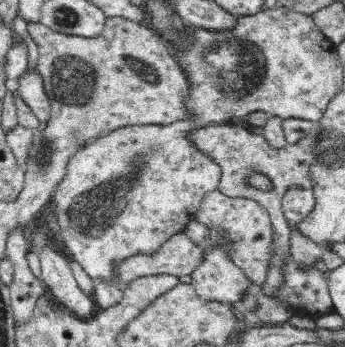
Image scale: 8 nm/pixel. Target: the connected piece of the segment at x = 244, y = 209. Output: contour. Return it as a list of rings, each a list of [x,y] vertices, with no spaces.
[[[214,190],[201,200],[193,218],[210,229],[208,241],[224,243],[224,245],[207,245],[207,247],[221,246],[223,250],[226,249],[233,263],[247,274],[255,288],[257,290],[263,288],[273,253],[273,224],[266,209],[258,201],[243,197],[229,198]]]

